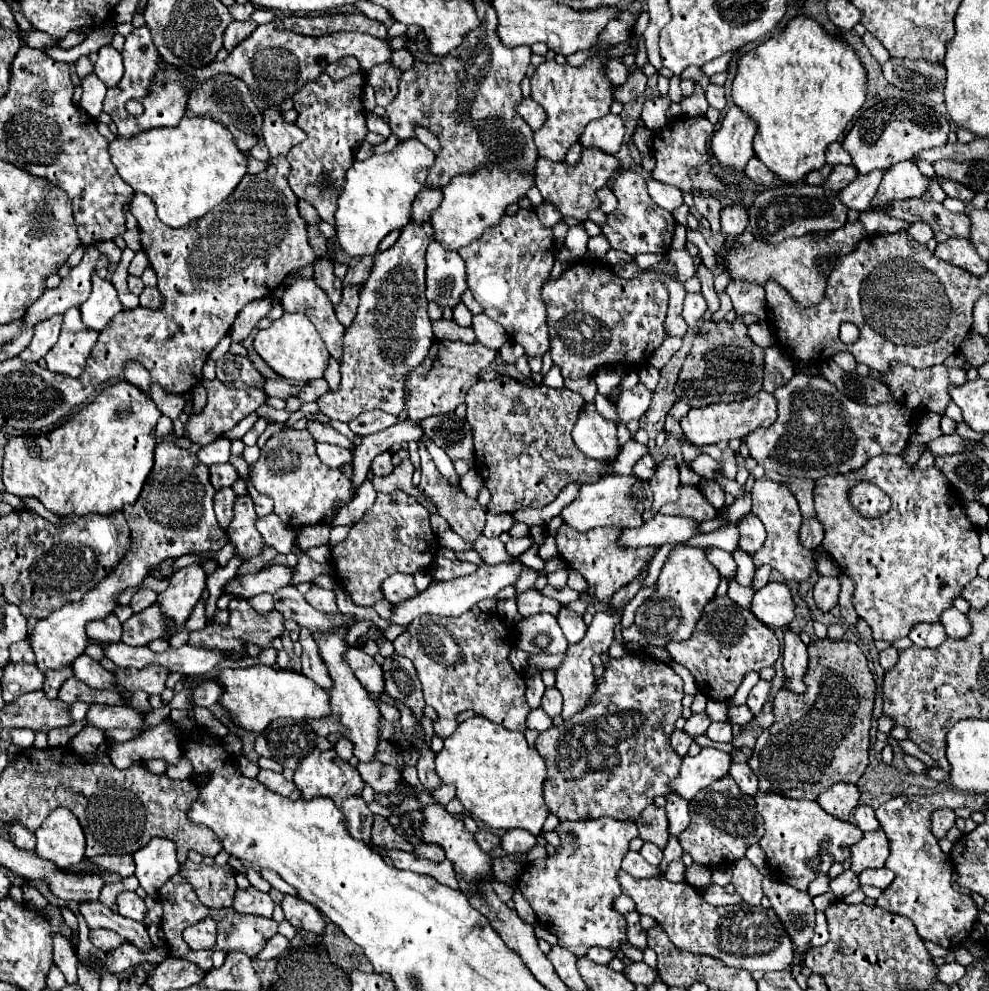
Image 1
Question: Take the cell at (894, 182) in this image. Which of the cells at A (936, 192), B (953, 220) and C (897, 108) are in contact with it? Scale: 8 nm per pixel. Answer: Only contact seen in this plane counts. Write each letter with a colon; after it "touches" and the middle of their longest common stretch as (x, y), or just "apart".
A: touches (925, 188)
B: touches (901, 199)
C: touches (899, 162)

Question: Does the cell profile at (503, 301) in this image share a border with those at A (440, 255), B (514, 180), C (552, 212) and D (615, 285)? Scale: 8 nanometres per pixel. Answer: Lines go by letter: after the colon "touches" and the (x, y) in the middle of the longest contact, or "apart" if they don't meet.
A: touches (464, 266)
B: touches (483, 232)
C: touches (540, 219)
D: touches (546, 315)

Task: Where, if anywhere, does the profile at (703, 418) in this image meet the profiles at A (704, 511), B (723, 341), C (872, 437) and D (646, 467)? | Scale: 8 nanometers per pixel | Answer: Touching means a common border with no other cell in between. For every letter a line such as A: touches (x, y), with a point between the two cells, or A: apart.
A: apart
B: touches (727, 401)
C: touches (772, 423)
D: apart

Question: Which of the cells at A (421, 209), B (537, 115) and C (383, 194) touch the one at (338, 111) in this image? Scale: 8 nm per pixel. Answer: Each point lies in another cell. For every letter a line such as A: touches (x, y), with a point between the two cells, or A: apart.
A: apart
B: apart
C: touches (340, 192)

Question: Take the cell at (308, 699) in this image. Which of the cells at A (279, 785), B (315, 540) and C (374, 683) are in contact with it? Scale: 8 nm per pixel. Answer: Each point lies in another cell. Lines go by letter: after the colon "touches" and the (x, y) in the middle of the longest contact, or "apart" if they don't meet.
A: apart
B: apart
C: apart

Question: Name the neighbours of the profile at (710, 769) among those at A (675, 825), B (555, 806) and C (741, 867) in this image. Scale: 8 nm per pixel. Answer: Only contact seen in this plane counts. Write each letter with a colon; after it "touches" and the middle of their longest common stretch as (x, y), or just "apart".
A: touches (680, 795)
B: touches (675, 776)
C: apart

